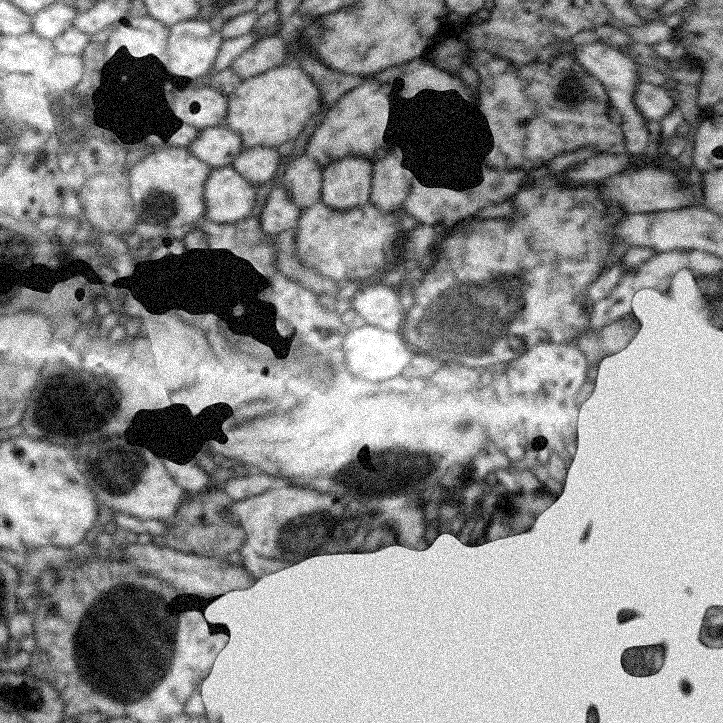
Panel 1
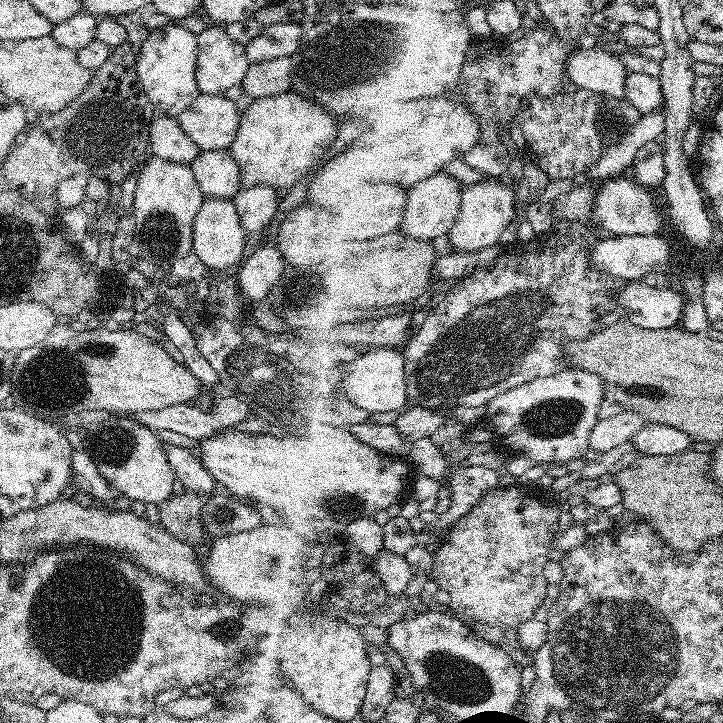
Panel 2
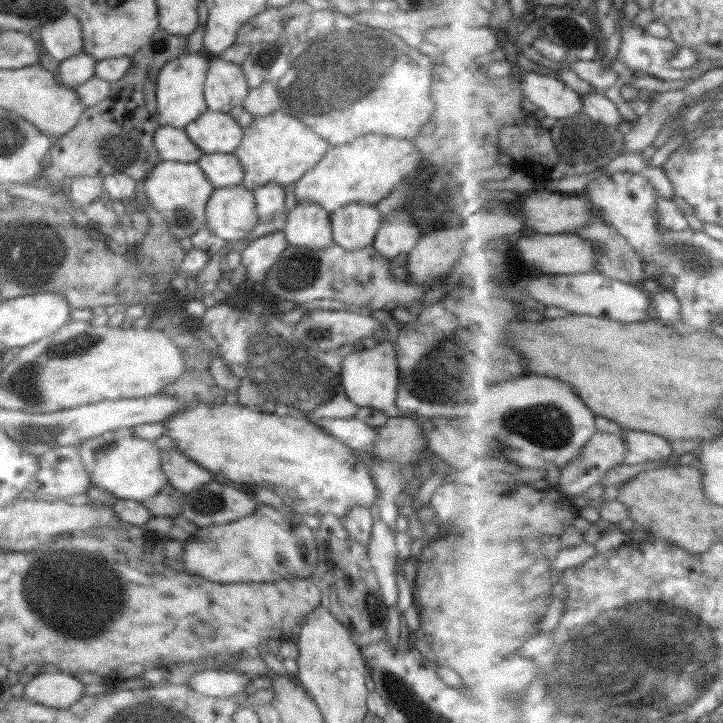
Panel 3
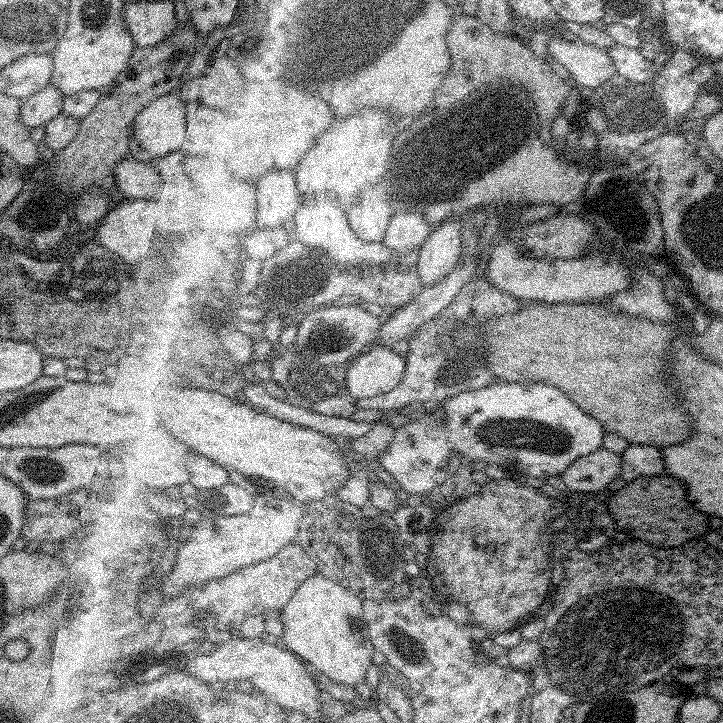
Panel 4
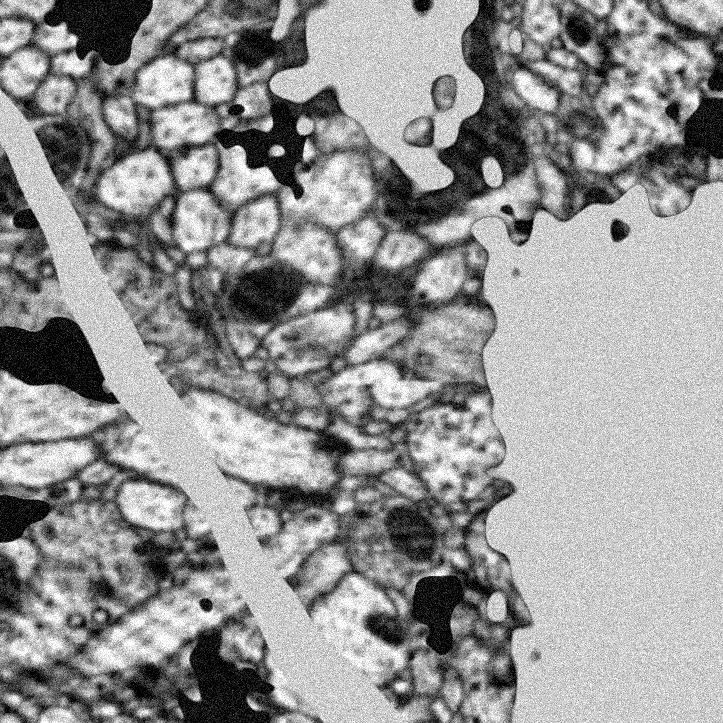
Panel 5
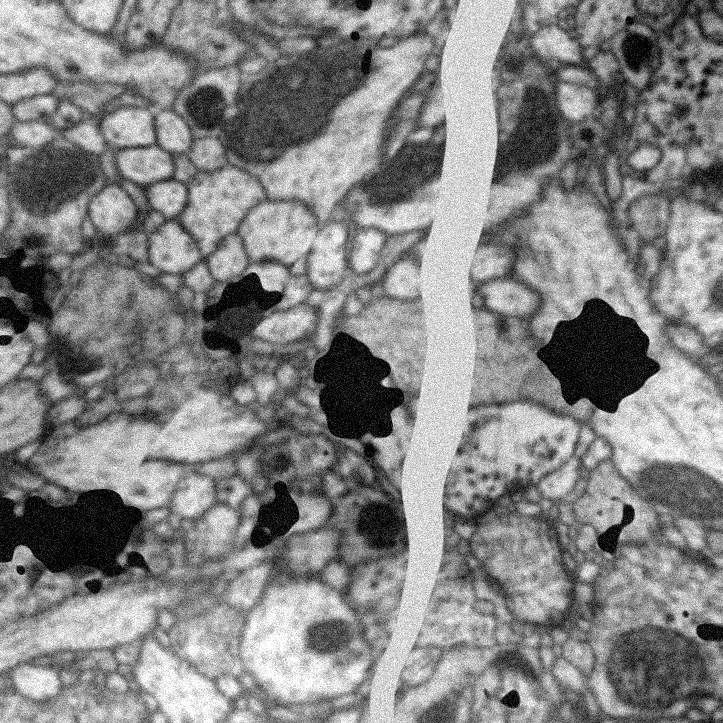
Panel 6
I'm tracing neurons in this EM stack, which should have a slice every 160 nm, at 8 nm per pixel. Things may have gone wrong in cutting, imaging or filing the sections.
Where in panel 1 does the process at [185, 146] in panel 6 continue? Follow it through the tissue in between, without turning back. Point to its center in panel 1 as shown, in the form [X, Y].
[192, 49]

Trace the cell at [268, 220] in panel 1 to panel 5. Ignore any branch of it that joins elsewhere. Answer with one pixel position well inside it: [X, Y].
[227, 257]

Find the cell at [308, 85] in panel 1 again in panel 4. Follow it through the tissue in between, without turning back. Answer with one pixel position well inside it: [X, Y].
[276, 123]

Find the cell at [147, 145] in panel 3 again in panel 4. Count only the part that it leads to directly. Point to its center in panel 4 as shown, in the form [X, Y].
[104, 137]

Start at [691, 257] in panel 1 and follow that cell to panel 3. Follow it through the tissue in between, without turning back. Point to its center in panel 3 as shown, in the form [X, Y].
[593, 294]

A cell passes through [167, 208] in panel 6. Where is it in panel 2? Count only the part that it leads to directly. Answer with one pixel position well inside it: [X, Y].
[217, 173]

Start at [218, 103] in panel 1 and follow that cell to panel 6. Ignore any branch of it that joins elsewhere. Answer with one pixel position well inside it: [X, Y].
[136, 166]

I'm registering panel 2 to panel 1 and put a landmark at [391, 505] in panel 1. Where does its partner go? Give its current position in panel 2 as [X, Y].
[358, 532]

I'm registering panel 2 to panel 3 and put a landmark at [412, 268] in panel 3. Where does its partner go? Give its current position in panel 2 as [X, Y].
[442, 260]

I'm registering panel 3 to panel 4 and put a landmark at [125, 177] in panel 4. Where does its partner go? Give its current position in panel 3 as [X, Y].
[147, 143]

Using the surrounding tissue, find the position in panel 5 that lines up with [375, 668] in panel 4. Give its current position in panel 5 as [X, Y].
[418, 670]

